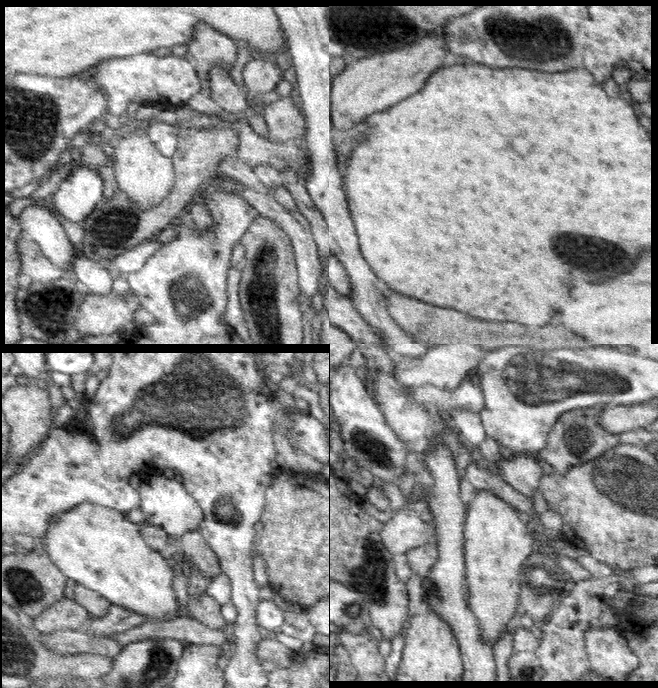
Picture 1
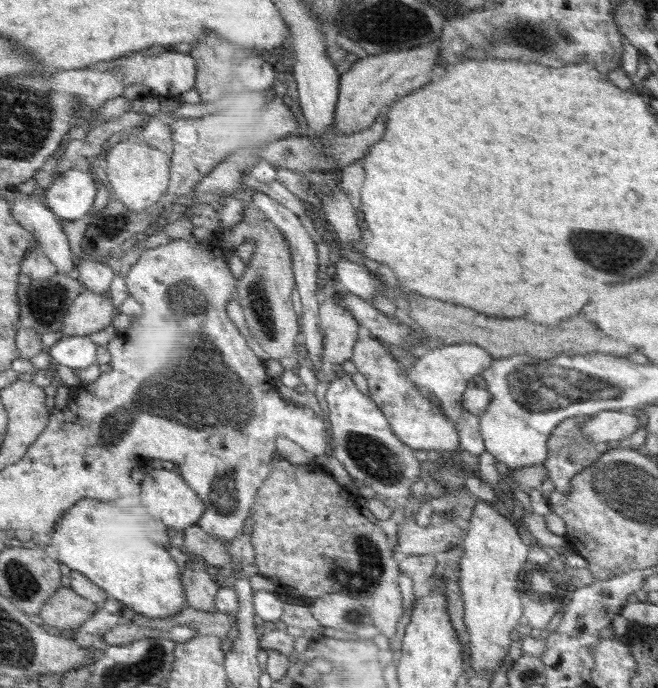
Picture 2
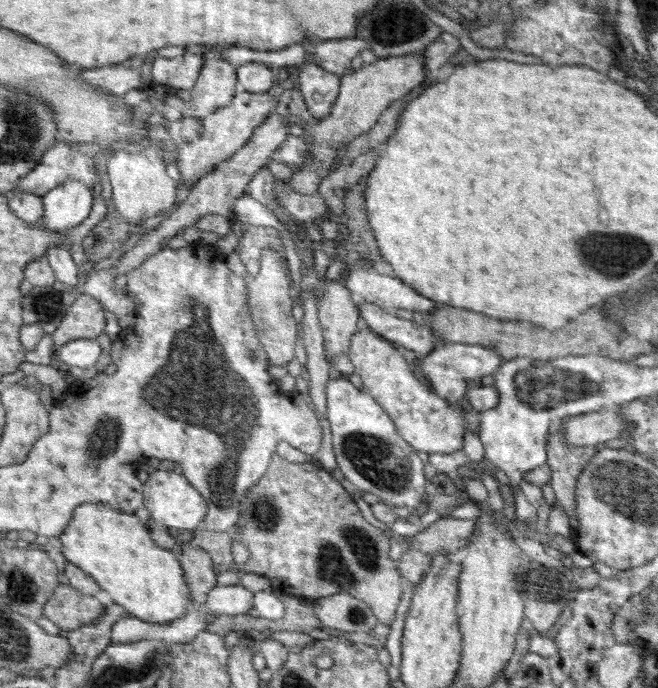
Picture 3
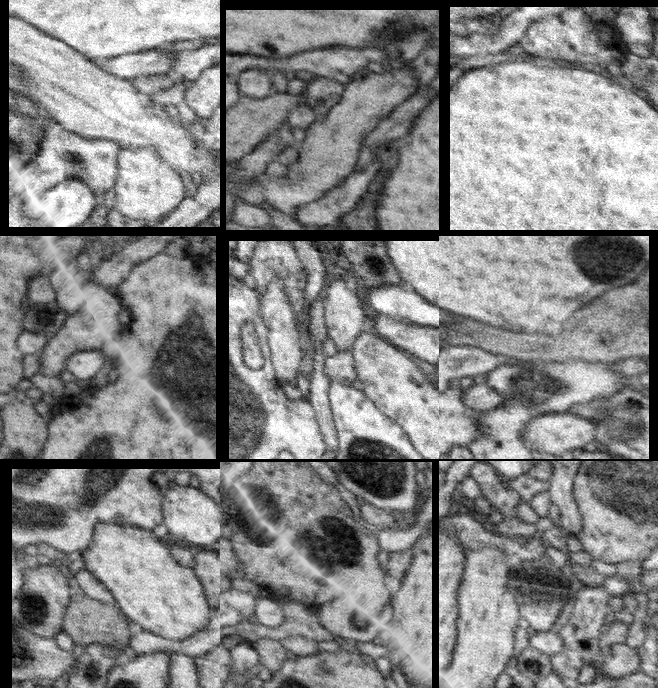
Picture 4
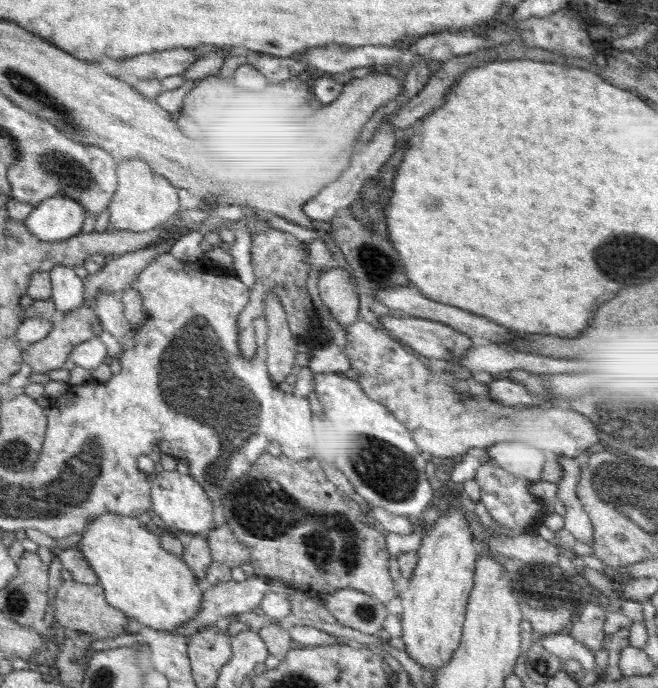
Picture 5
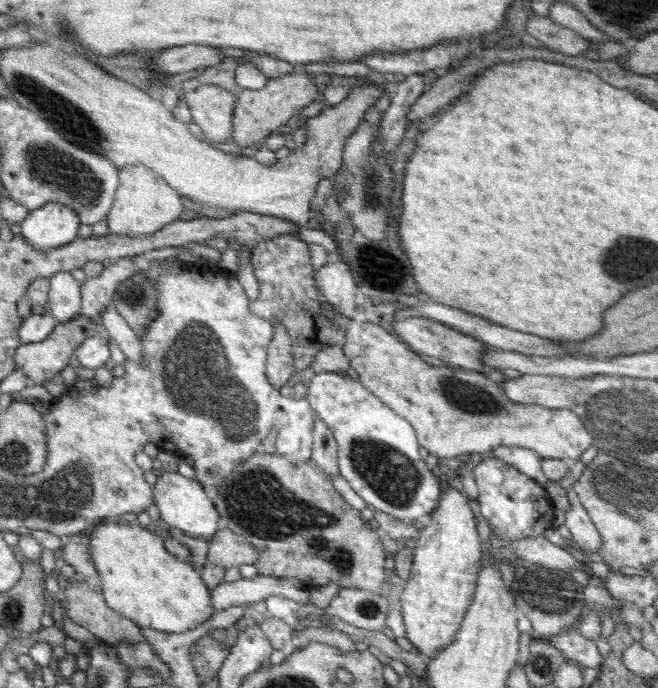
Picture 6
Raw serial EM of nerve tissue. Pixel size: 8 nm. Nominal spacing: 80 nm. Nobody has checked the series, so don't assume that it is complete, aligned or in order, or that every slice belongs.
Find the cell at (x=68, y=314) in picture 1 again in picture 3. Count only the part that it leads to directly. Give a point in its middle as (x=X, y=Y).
(x=45, y=306)

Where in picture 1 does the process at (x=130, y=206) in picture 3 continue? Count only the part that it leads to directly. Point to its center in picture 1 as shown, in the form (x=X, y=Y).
(x=142, y=171)

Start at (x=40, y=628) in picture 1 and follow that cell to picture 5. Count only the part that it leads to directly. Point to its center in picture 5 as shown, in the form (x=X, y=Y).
(x=78, y=607)

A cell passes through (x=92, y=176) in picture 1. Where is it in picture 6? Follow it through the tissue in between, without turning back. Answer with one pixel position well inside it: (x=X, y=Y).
(x=55, y=226)

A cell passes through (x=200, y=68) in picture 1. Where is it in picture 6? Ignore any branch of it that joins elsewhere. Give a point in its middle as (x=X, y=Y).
(x=212, y=106)

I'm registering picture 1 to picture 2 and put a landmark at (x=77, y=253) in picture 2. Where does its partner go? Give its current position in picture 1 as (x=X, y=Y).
(x=82, y=259)

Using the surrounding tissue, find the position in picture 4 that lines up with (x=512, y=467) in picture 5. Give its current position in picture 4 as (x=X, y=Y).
(x=508, y=465)

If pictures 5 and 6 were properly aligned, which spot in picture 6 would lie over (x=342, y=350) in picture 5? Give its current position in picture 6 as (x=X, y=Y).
(x=342, y=350)

